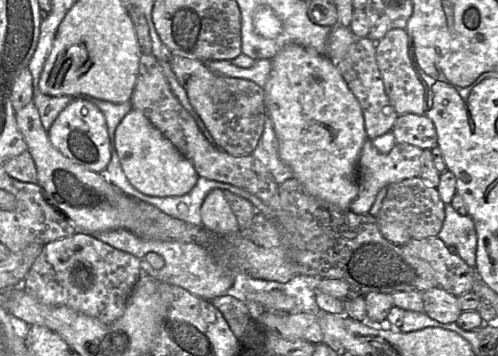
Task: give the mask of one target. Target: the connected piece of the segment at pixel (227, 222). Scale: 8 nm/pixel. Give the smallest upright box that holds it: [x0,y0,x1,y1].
[200,189,241,235]

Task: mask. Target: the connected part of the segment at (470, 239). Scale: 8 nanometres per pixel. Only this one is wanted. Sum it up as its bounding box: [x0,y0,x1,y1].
[437,202,477,268]

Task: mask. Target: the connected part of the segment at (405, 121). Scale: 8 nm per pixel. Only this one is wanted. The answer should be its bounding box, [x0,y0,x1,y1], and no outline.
[391,114,437,150]

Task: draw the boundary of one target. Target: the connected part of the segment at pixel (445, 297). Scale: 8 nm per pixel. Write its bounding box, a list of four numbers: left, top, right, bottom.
[423,287,462,324]

